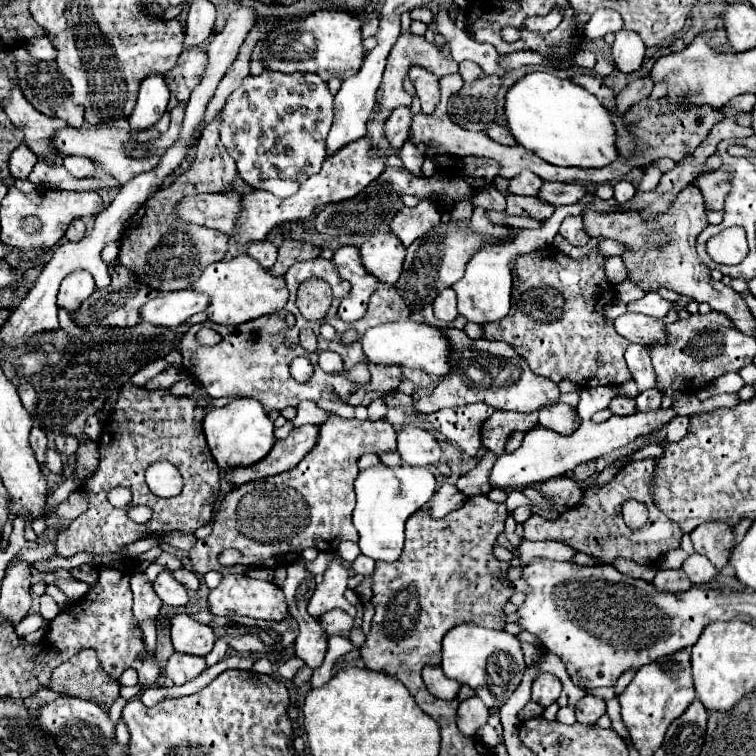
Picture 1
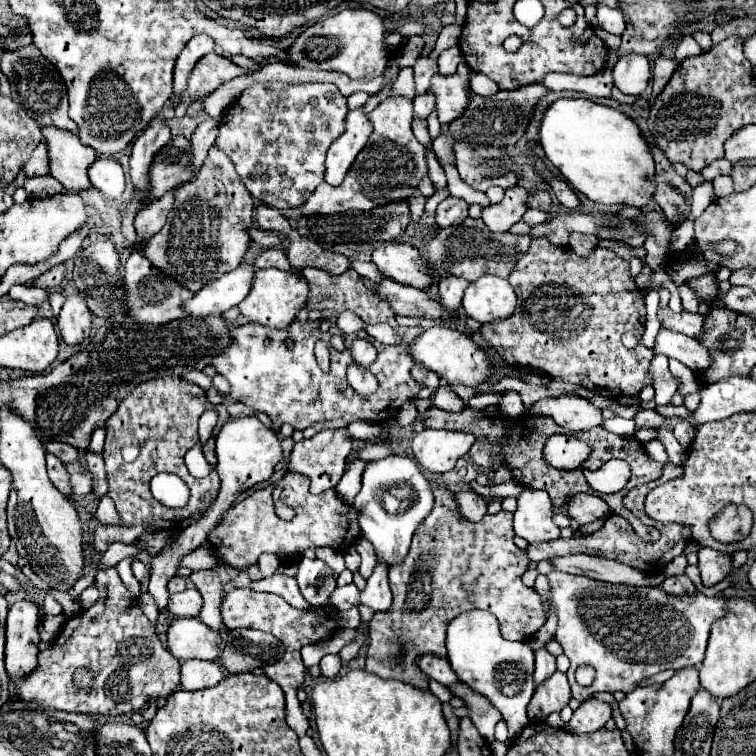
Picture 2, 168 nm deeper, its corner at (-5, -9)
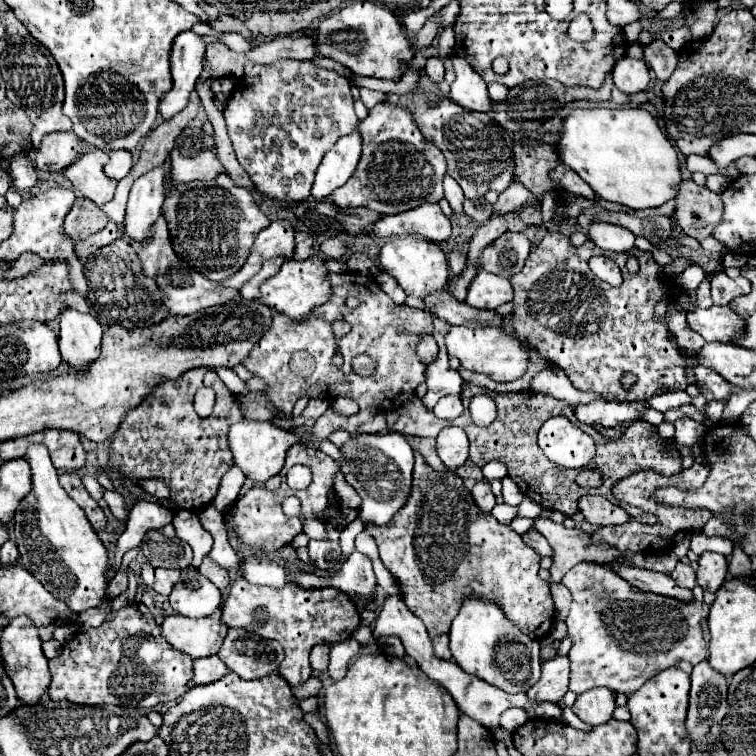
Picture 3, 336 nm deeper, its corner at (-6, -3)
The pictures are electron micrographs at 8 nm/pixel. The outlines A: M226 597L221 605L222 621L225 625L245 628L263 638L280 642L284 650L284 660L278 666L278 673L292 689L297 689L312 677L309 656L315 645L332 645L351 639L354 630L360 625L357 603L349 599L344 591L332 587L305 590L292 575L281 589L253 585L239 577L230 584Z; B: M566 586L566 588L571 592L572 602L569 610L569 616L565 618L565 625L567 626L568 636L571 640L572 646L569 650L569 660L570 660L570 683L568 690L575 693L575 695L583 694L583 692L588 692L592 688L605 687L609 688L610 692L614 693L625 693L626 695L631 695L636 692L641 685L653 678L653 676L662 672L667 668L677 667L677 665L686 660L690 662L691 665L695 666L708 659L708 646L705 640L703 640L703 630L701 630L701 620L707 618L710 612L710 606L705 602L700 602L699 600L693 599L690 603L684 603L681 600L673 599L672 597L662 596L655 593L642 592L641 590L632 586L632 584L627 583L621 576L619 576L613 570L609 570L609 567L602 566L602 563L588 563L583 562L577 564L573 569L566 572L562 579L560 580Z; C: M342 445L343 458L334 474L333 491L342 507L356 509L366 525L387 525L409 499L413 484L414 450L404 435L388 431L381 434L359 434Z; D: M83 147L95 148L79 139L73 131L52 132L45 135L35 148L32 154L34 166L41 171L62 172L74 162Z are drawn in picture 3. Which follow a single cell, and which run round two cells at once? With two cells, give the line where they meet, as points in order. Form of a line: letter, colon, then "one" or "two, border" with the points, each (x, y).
A: one
B: one
C: two, border (339, 469), (344, 479), (360, 497), (361, 502), (356, 509)
D: one

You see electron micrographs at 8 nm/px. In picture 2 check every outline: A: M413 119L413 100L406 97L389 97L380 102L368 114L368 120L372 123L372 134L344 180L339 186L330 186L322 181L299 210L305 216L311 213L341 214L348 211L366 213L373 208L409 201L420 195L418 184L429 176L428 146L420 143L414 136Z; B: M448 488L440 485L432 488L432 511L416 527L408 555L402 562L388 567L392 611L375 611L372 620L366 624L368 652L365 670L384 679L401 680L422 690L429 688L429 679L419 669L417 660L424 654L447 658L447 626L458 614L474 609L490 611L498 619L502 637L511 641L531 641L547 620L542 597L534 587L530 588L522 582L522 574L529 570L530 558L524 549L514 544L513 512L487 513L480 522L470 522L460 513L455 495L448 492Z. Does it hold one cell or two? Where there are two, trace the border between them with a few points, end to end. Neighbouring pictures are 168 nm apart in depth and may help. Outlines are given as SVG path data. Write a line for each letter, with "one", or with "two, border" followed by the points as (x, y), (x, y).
A: one
B: one

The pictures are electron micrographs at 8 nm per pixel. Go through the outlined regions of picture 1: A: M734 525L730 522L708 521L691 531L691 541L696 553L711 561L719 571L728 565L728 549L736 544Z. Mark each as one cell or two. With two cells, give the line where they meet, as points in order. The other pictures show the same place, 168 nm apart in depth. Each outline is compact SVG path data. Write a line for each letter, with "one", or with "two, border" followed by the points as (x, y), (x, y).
A: one

